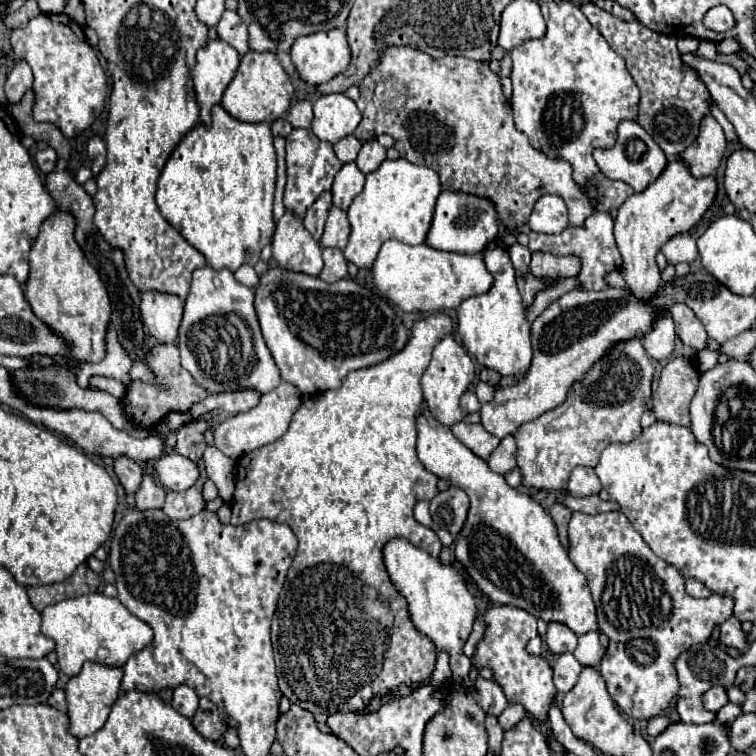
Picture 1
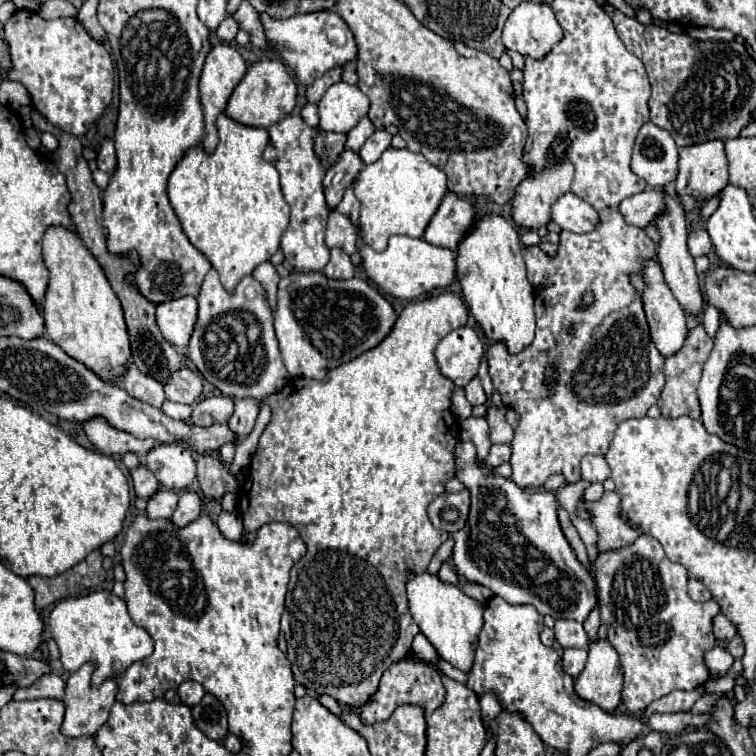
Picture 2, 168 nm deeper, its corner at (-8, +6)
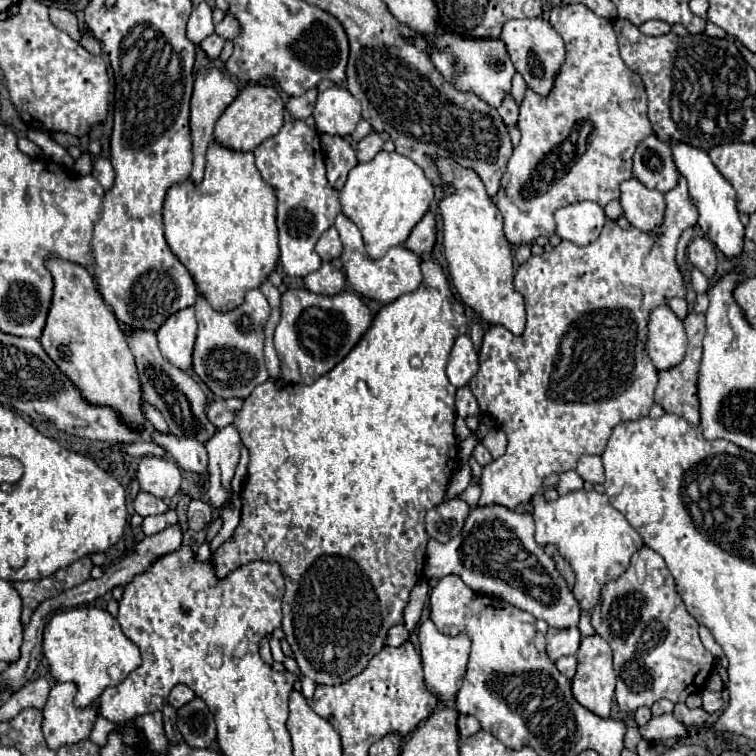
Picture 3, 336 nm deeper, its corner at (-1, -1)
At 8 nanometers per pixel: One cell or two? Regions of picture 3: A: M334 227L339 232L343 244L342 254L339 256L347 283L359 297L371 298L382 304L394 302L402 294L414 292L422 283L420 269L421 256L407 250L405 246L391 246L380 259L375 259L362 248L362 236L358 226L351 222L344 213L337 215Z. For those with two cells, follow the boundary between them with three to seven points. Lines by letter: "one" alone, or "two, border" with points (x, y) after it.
A: one

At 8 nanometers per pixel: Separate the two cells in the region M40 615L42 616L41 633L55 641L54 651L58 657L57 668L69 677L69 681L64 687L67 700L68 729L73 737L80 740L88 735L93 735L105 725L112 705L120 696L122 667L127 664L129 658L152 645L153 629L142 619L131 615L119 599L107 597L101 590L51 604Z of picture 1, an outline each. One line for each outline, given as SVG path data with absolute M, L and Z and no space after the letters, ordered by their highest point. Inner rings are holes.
M101 590L51 604L40 615L41 633L55 641L57 668L69 678L78 675L85 661L122 668L129 658L151 646L154 638L153 629L145 621L131 615L119 599L107 597Z
M85 661L78 675L69 678L64 691L67 700L68 729L73 737L78 740L83 739L83 737L93 735L105 725L112 705L120 696L122 677L122 668Z

